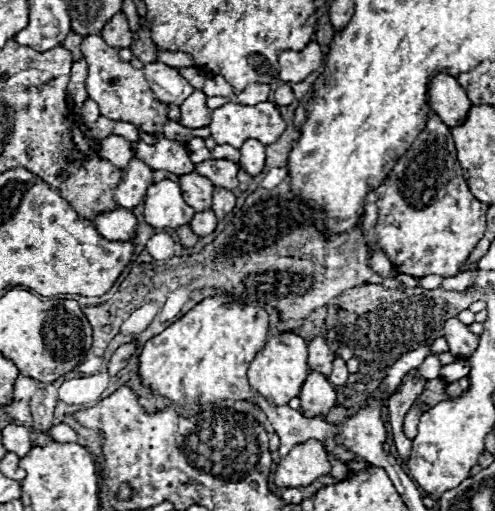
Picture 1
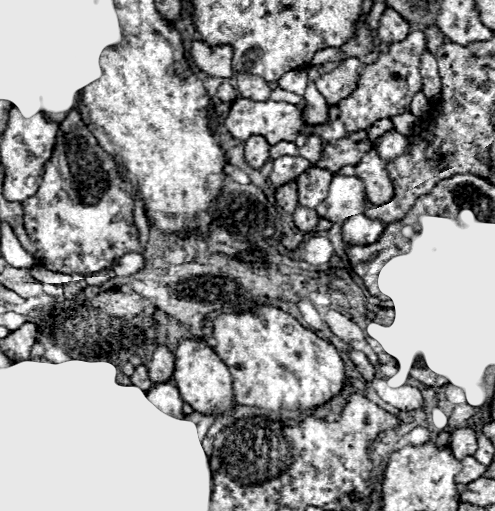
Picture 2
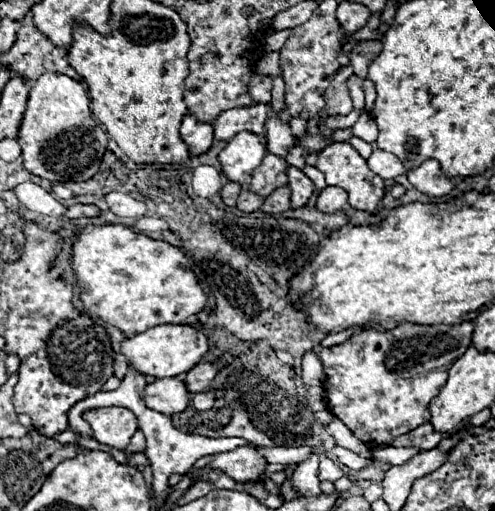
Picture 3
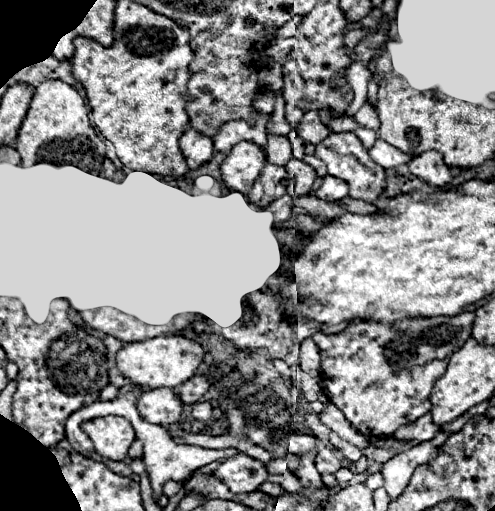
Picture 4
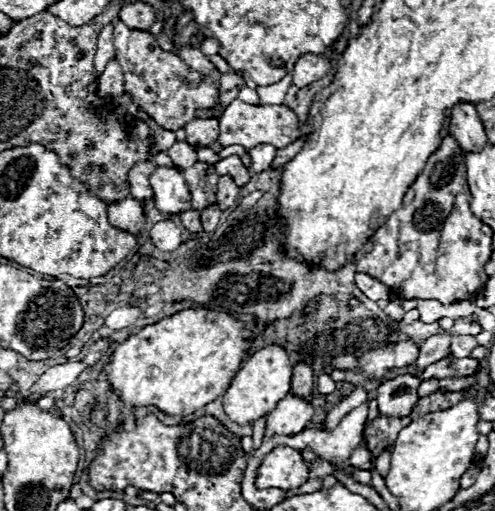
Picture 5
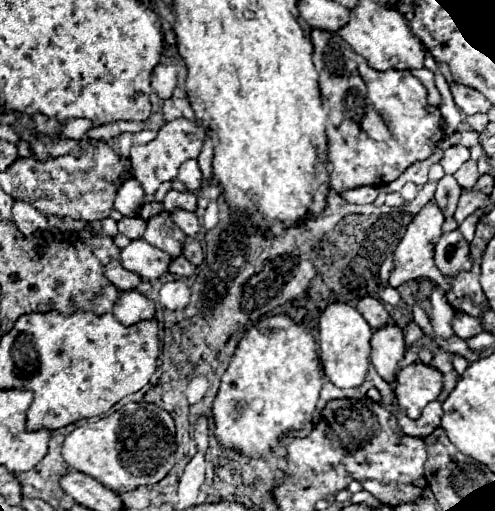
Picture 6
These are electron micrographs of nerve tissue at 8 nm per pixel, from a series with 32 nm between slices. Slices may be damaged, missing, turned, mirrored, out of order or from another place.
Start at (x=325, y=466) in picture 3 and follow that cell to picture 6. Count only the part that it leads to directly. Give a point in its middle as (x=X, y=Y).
(x=467, y=176)

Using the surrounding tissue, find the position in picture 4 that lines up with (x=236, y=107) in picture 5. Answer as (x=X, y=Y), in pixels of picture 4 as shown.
(x=351, y=137)

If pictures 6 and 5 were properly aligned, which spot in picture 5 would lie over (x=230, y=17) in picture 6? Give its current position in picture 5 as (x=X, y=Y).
(x=398, y=69)

